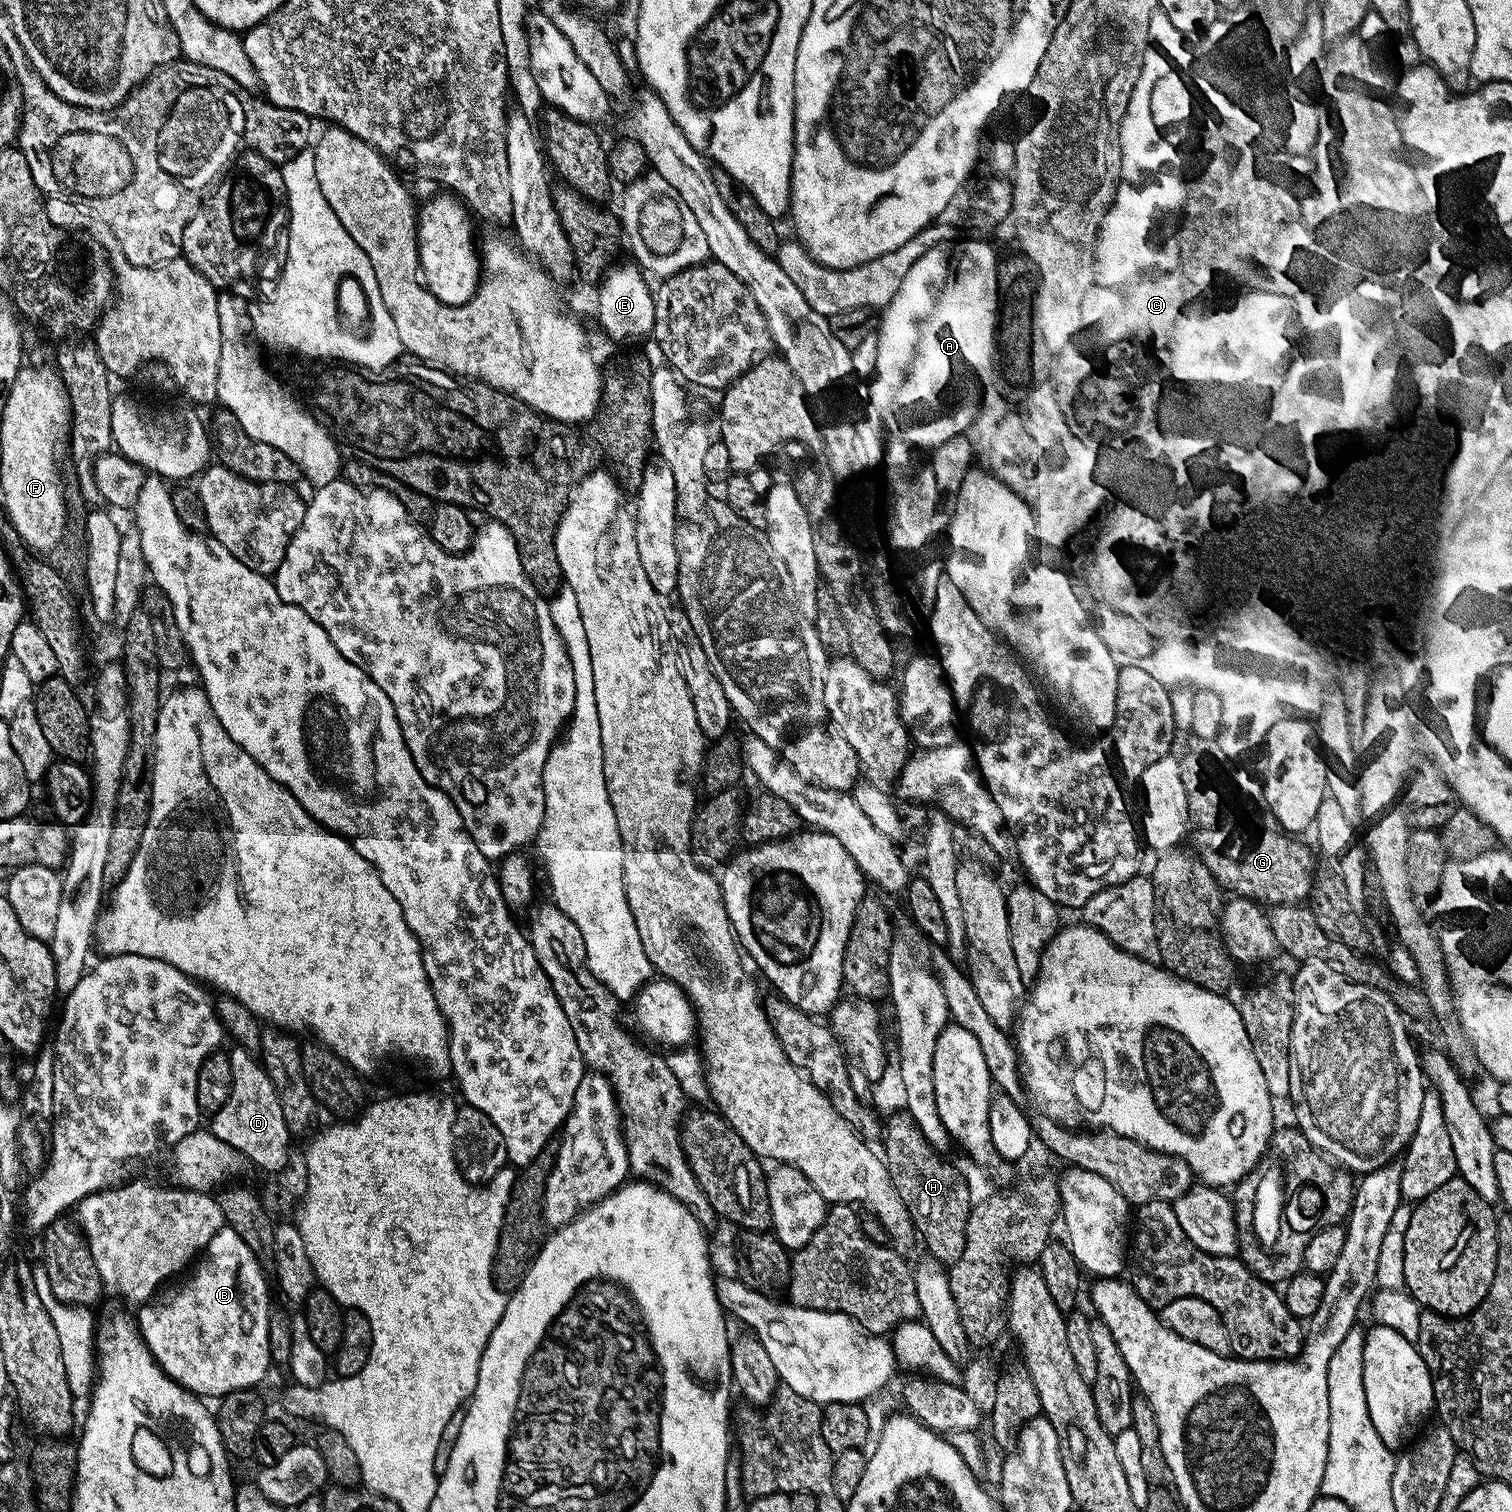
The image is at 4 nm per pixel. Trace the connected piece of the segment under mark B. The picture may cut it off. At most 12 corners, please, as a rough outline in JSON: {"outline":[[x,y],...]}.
{"outline":[[225,1226],[139,1305],[165,1374],[223,1398],[273,1367],[265,1269]]}

